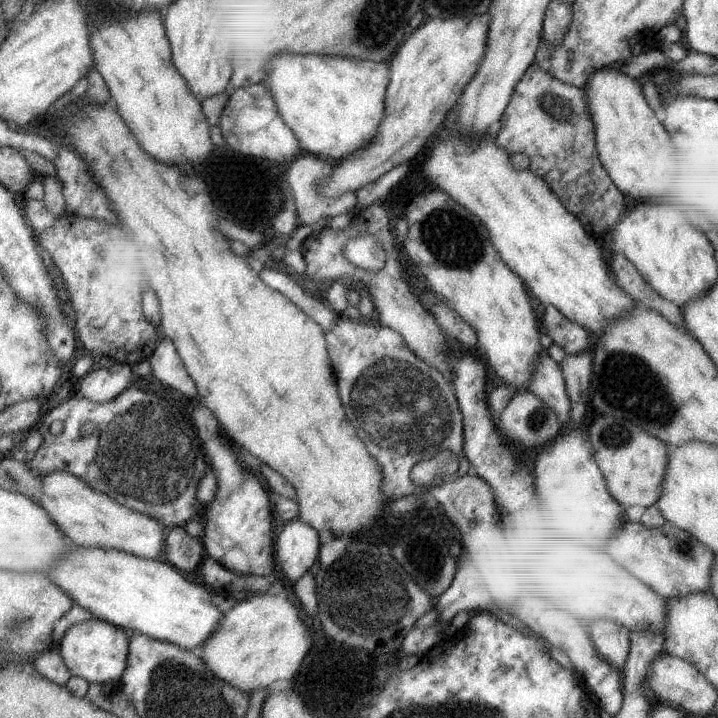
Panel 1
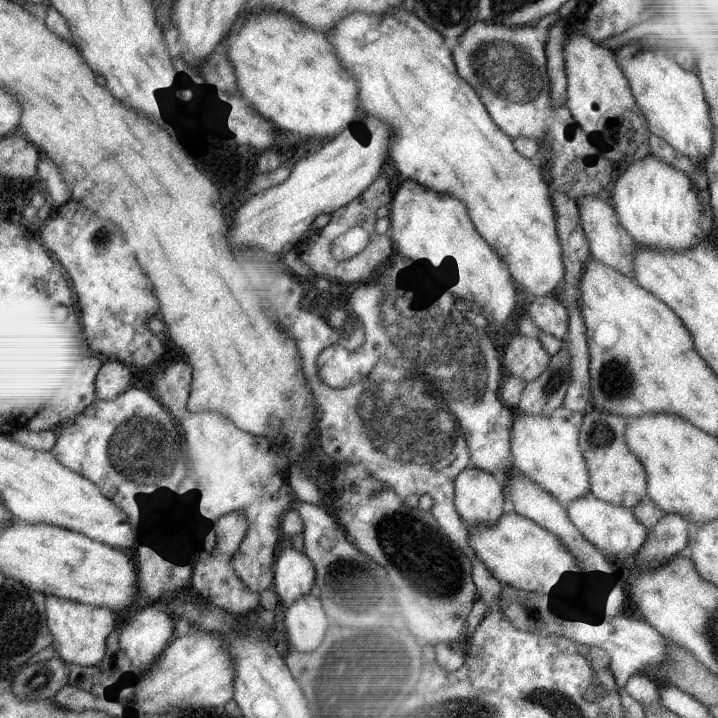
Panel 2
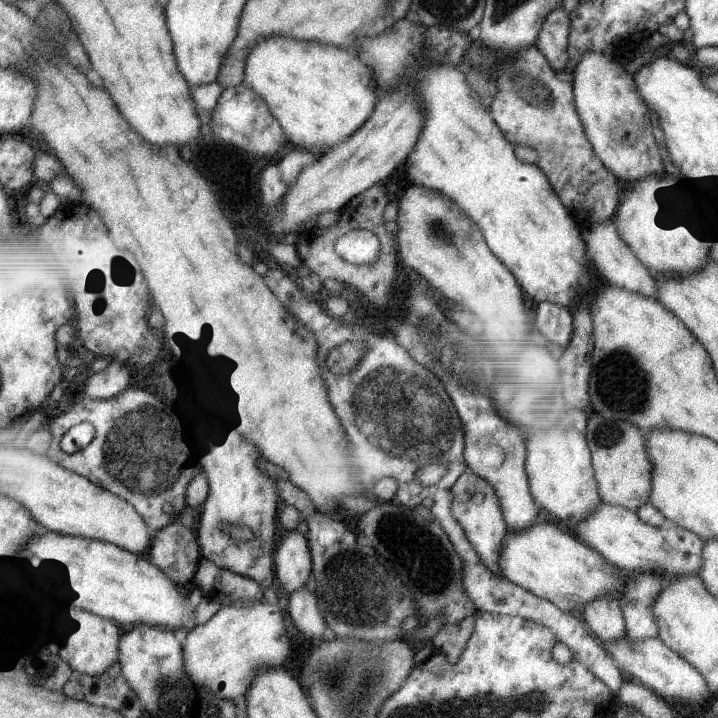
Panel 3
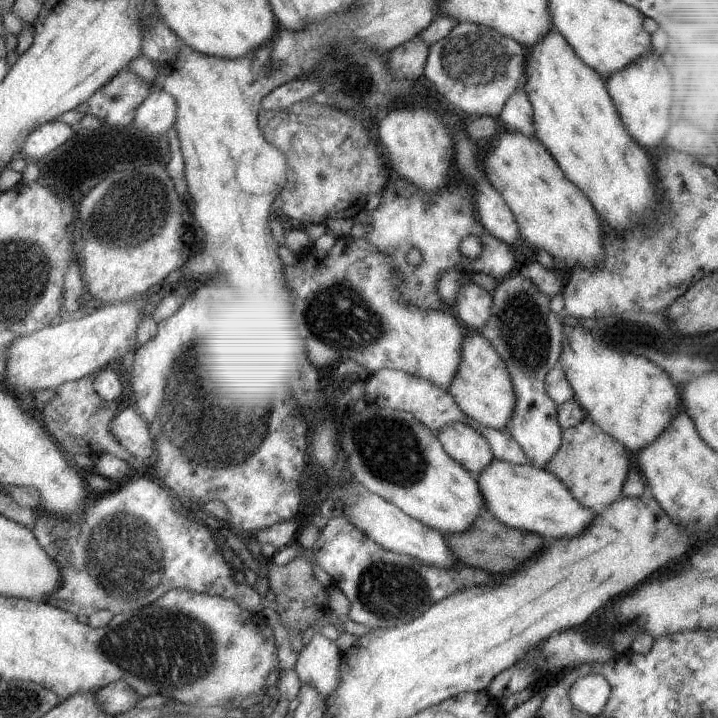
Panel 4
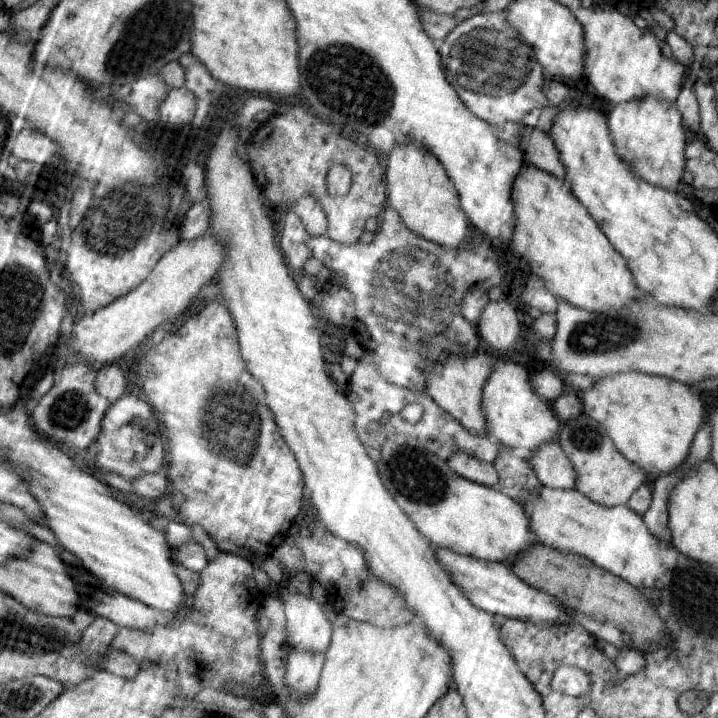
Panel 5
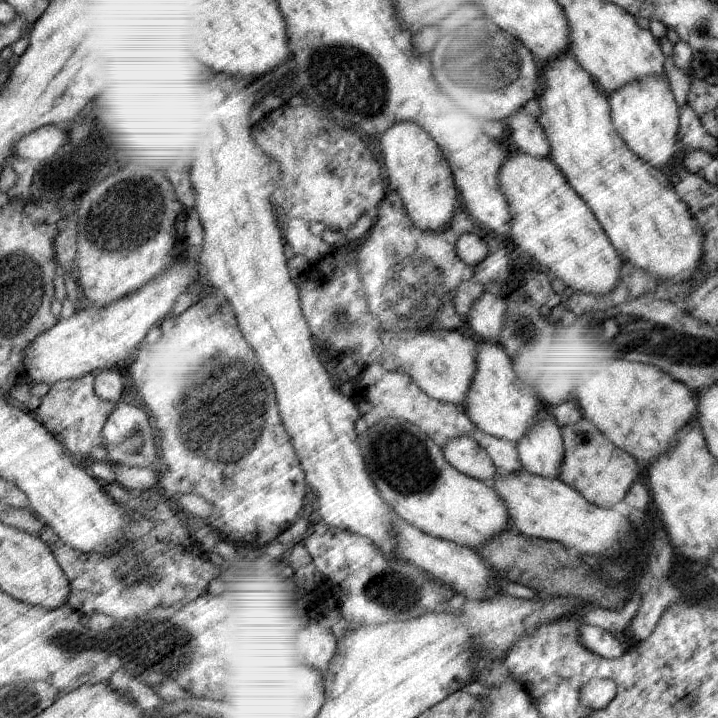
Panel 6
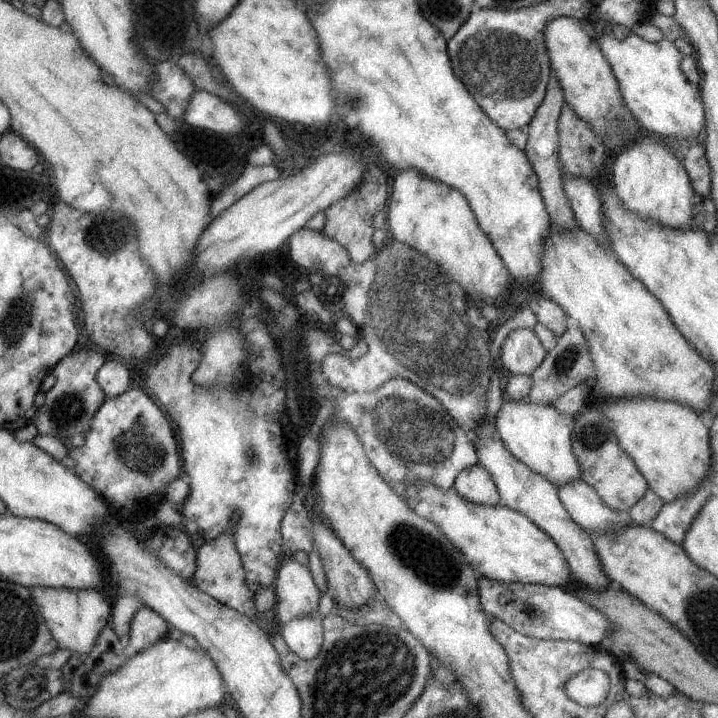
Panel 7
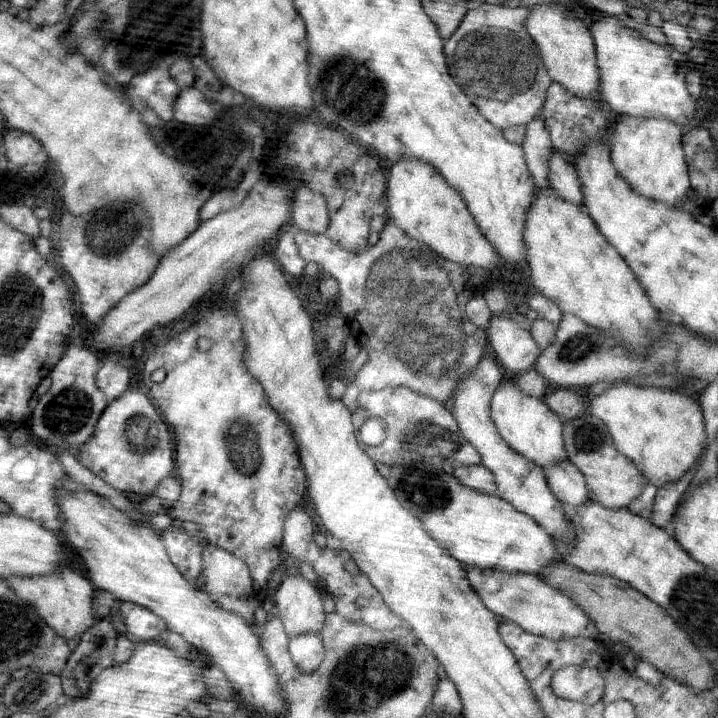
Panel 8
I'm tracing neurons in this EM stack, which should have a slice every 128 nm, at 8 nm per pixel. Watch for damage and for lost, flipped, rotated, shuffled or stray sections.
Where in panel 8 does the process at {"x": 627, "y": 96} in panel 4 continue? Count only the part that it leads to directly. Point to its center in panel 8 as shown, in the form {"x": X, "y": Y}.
{"x": 648, "y": 153}

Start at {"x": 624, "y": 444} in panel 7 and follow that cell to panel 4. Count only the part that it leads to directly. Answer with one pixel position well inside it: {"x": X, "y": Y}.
{"x": 628, "y": 397}

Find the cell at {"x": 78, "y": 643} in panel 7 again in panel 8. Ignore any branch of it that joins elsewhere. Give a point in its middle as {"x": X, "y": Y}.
{"x": 64, "y": 601}

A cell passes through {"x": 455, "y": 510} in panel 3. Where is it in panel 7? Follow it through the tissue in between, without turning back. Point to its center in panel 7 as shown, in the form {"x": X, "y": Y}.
{"x": 474, "y": 485}

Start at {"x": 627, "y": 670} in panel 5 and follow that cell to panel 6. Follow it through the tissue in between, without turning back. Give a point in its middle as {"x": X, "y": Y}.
{"x": 596, "y": 640}

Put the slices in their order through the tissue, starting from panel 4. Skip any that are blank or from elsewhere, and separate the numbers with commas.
4, 6, 5, 8, 7, 2, 3, 1

